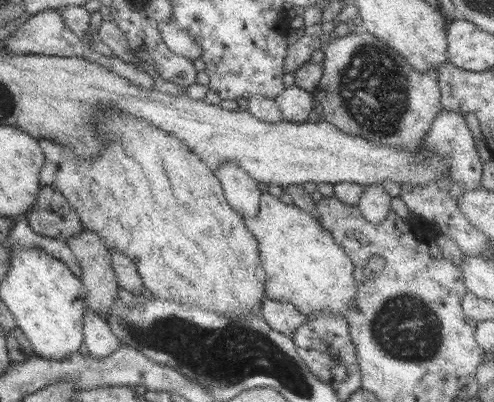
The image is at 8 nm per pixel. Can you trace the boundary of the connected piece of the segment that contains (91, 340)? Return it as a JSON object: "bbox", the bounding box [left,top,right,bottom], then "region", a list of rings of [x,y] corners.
{"bbox":[83,305,122,358],"region":[[[89,305],[83,315],[83,333],[84,345],[90,356],[106,358],[122,347],[120,340],[112,334],[107,321]]]}

